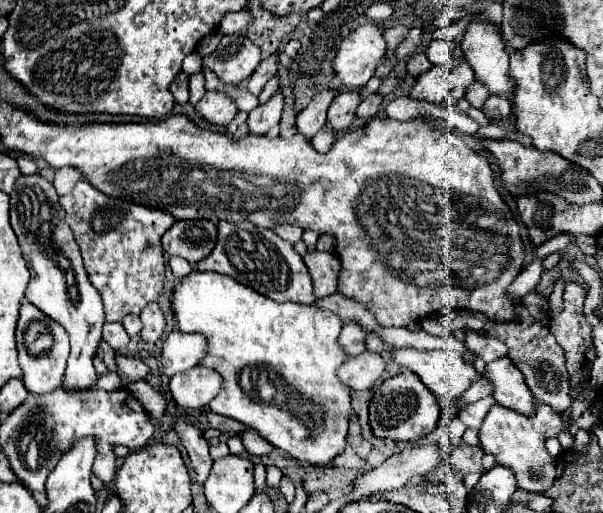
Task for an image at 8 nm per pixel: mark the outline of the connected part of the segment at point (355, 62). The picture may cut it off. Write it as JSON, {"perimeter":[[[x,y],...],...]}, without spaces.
{"perimeter":[[[365,24],[343,38],[335,58],[333,72],[349,90],[363,88],[381,64],[387,50],[383,30],[377,24]]]}

